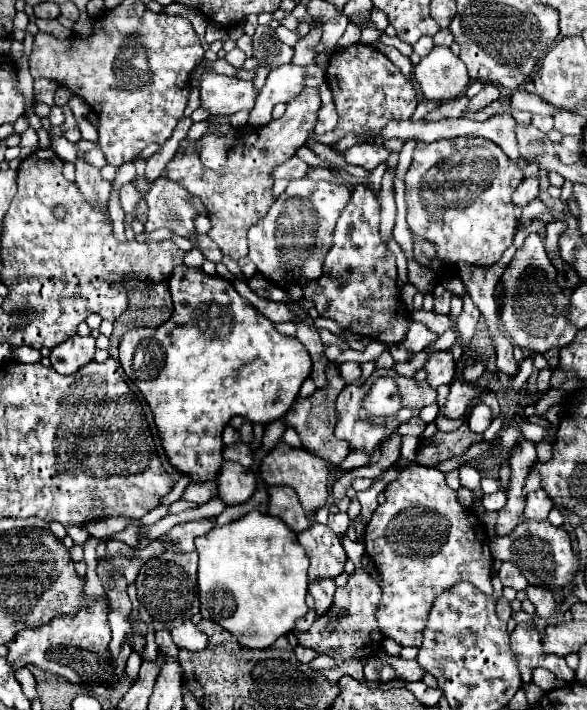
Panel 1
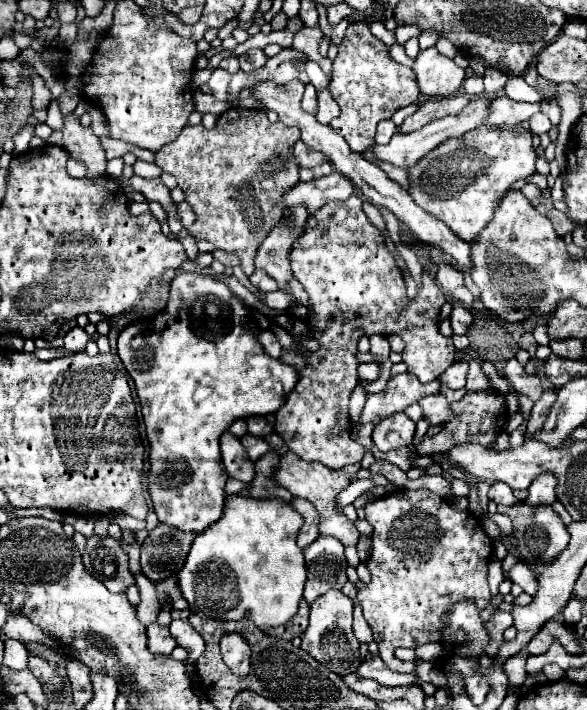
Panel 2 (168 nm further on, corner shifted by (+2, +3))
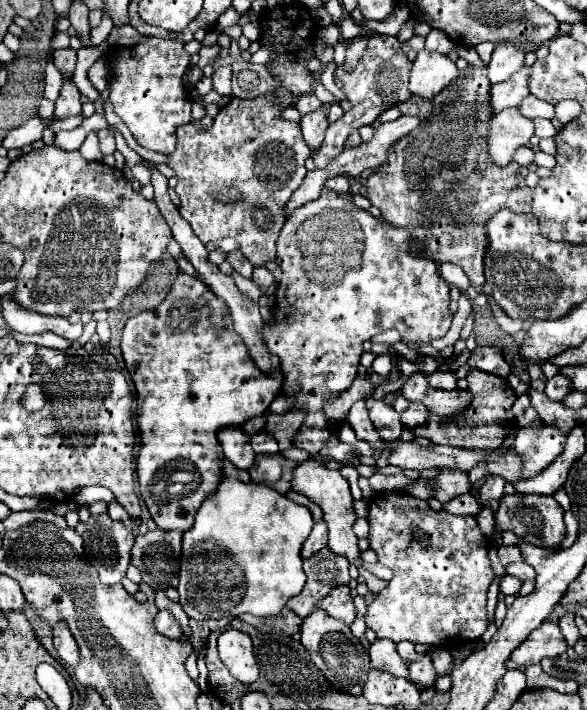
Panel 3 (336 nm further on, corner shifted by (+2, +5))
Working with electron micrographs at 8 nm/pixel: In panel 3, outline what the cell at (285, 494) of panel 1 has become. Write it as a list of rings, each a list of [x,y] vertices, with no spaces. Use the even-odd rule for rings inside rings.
[[[318,520],[314,522],[314,528],[310,532],[310,536],[306,538],[304,546],[302,546],[302,558],[308,558],[316,552],[320,552],[328,542],[328,528],[326,528],[326,522],[324,520]]]

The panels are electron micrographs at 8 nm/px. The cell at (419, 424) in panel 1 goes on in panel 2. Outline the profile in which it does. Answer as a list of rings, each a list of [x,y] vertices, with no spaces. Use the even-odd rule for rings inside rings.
[[[398,412],[396,416],[388,416],[388,420],[380,420],[380,424],[374,426],[372,440],[378,450],[388,452],[400,446],[408,446],[412,442],[414,430],[416,424],[404,412]]]

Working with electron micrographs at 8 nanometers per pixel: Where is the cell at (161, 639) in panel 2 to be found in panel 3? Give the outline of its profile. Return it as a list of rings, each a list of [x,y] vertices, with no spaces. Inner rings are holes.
[[[158,612],[156,618],[154,618],[154,626],[166,638],[172,638],[172,640],[180,640],[182,638],[180,624],[178,624],[178,620],[170,612]]]

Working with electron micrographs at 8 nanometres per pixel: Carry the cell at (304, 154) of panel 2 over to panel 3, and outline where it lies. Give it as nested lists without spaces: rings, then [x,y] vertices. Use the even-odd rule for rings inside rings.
[[[322,106],[322,110],[302,114],[300,116],[300,126],[304,142],[308,144],[308,148],[312,150],[312,156],[314,156],[316,150],[322,146],[324,132],[328,128],[328,120],[324,118],[324,106]]]

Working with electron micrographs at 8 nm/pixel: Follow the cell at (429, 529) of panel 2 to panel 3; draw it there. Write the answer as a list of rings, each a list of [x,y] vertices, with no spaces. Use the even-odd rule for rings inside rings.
[[[384,492],[372,498],[368,522],[370,548],[376,552],[378,562],[386,564],[394,572],[394,578],[368,604],[366,626],[374,630],[378,638],[390,638],[392,642],[408,640],[414,644],[438,646],[446,650],[459,648],[461,644],[443,643],[445,641],[463,642],[479,639],[482,632],[487,629],[486,592],[494,578],[494,572],[488,560],[490,542],[480,532],[476,518],[454,516],[450,512],[434,512],[428,506],[428,502],[412,498],[406,492]]]

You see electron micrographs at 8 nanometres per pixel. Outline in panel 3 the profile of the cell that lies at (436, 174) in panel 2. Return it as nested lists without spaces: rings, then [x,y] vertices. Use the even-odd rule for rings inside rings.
[[[508,108],[496,114],[490,120],[490,130],[486,138],[490,160],[500,168],[508,166],[514,160],[514,152],[526,146],[532,134],[534,134],[532,120],[518,114],[516,108]]]

